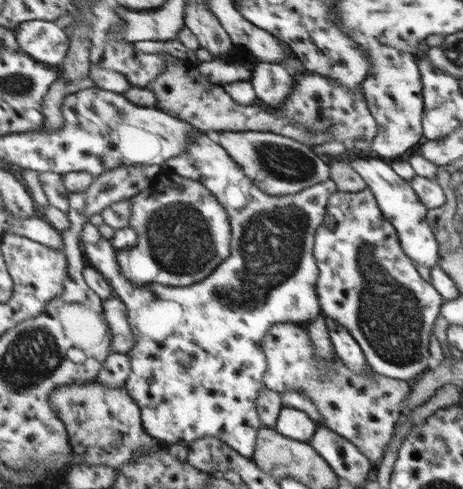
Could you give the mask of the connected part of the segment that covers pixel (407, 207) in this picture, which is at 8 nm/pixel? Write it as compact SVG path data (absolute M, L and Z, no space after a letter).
M350 157L349 165L364 180L366 188L373 192L377 200L377 206L384 212L385 218L390 220L390 223L393 223L394 227L397 228L405 254L410 256L414 263L419 263L424 267L430 268L439 263L442 255L437 249L437 241L433 231L425 221L425 213L428 209L418 201L417 195L409 182L394 173L389 167L389 161L378 158L365 157L365 159L360 159L360 157Z

